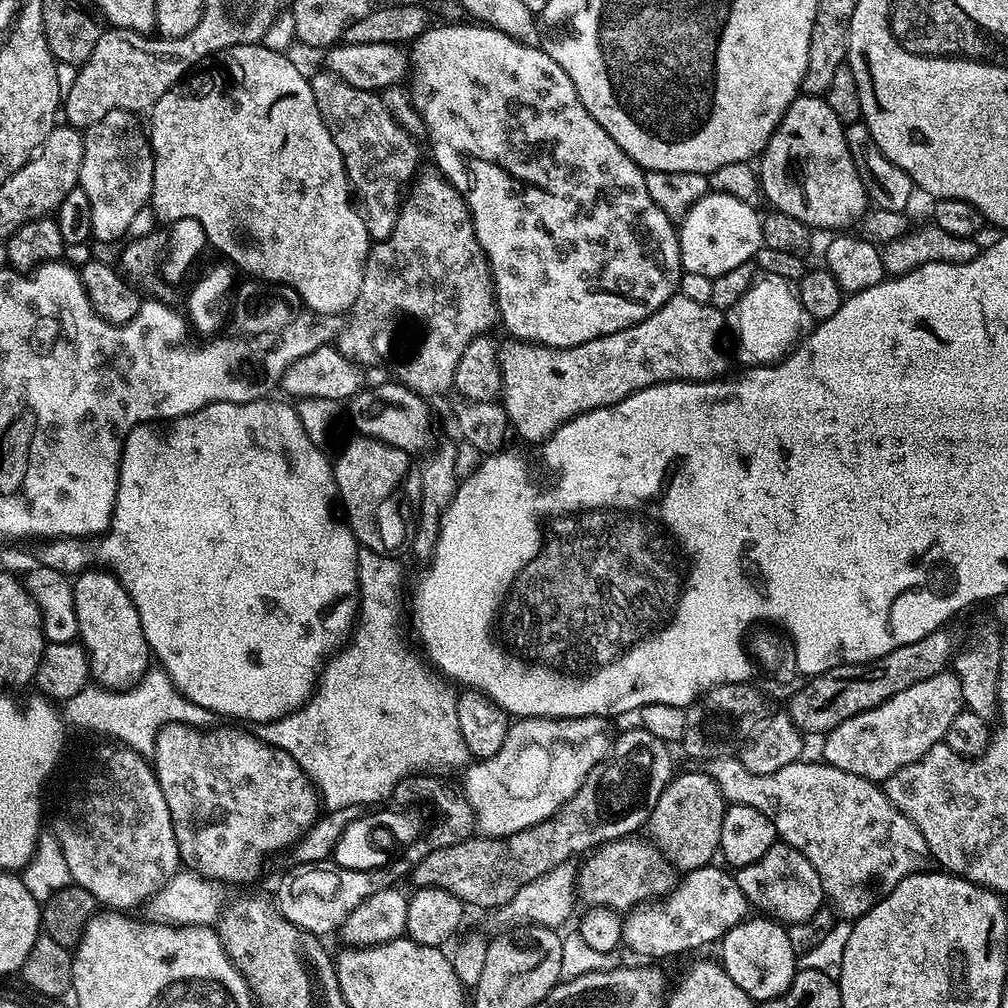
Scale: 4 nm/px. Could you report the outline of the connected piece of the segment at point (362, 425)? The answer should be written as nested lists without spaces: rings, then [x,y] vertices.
[[[389,382],[382,385],[365,387],[356,393],[346,404],[346,416],[352,419],[355,431],[362,436],[373,436],[375,440],[385,440],[390,446],[401,448],[403,452],[415,454],[423,453],[429,447],[428,439],[432,432],[432,412],[428,409],[429,401],[425,397],[412,392],[406,385],[399,382]]]

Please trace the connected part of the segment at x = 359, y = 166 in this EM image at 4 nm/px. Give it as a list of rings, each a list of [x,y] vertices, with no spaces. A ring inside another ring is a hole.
[[[327,70],[311,73],[310,83],[322,122],[326,122],[326,130],[330,130],[330,138],[334,138],[334,146],[338,146],[338,154],[344,159],[351,191],[360,195],[369,237],[373,241],[390,238],[406,199],[405,189],[418,176],[419,146],[392,117],[391,110],[384,105],[383,95],[358,90],[358,86],[350,86],[338,74]]]

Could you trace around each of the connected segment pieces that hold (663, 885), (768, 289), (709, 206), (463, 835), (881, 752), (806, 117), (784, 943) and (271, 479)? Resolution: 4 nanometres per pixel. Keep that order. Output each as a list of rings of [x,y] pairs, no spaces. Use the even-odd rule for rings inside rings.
[[[625,838],[611,840],[608,844],[602,844],[595,849],[579,865],[576,874],[576,891],[579,899],[585,900],[586,905],[595,908],[612,908],[613,911],[624,914],[629,910],[641,907],[645,902],[655,901],[655,896],[667,897],[678,883],[678,869],[664,856],[663,852],[651,839],[636,840],[640,838]]]
[[[765,272],[752,281],[750,290],[738,298],[734,307],[726,313],[727,331],[736,335],[736,356],[744,366],[775,364],[791,353],[801,339],[800,332],[800,293],[793,281],[778,278],[778,274]],[[744,300],[752,304],[752,316],[744,316]]]
[[[713,191],[694,202],[678,224],[681,269],[690,274],[714,277],[734,270],[734,266],[755,261],[756,251],[764,247],[764,239],[761,213],[756,213],[752,207],[749,201]]]
[[[409,774],[404,776],[395,784],[395,788],[389,796],[389,803],[400,810],[409,809],[410,805],[417,802],[423,792],[435,792],[434,800],[438,808],[440,817],[436,824],[427,833],[420,834],[418,837],[413,839],[411,843],[405,845],[402,850],[404,857],[401,856],[391,859],[389,864],[383,865],[382,867],[376,867],[378,872],[392,872],[392,880],[388,880],[388,889],[393,889],[398,883],[406,880],[411,875],[412,866],[415,866],[418,862],[422,862],[422,859],[426,858],[427,854],[432,854],[434,850],[443,848],[444,846],[456,845],[459,841],[469,839],[470,830],[474,828],[474,817],[472,814],[472,808],[468,804],[468,801],[463,795],[456,791],[454,792],[450,788],[444,788],[441,784],[426,776],[426,774]]]
[[[939,672],[934,678],[914,682],[902,694],[894,694],[894,698],[834,726],[823,737],[823,763],[873,782],[889,780],[895,772],[918,762],[934,745],[941,743],[946,730],[950,730],[950,722],[954,722],[964,707],[962,682],[955,672]]]
[[[803,94],[797,96],[768,140],[768,145],[758,157],[760,190],[763,199],[768,199],[775,211],[790,214],[790,218],[798,218],[812,230],[817,230],[816,228],[847,229],[844,228],[847,224],[855,225],[868,211],[870,201],[862,186],[862,178],[858,178],[854,158],[850,158],[850,150],[846,146],[844,137],[845,127],[838,118],[838,114],[830,110],[827,99]]]
[[[749,918],[738,926],[734,926],[719,941],[719,963],[723,964],[726,974],[746,990],[746,994],[754,1002],[773,1000],[781,996],[790,986],[798,971],[798,949],[792,945],[788,937],[789,929],[783,923],[771,918]],[[788,931],[788,932],[787,932]]]
[[[254,398],[245,404],[223,400],[187,412],[175,420],[134,426],[124,439],[112,523],[99,541],[100,560],[104,563],[101,565],[120,579],[120,584],[130,594],[142,622],[142,634],[146,634],[149,653],[160,659],[157,660],[159,667],[167,672],[176,688],[188,700],[217,717],[229,716],[232,722],[253,720],[256,726],[282,718],[308,700],[326,657],[337,647],[336,639],[349,633],[358,614],[358,545],[347,523],[341,522],[338,516],[336,521],[332,513],[332,504],[334,508],[337,499],[333,461],[325,449],[314,446],[314,442],[306,438],[306,430],[302,430],[302,422],[298,422],[298,414],[291,403],[268,399],[272,398]]]

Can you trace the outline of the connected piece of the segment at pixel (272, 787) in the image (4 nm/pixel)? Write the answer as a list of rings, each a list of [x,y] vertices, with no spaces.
[[[169,724],[160,729],[160,734],[156,739],[154,771],[162,790],[162,798],[166,798],[166,806],[170,810],[170,822],[174,826],[174,838],[178,842],[181,865],[185,869],[194,871],[199,876],[207,876],[211,880],[218,880],[226,884],[227,882],[230,884],[248,884],[259,874],[262,860],[270,852],[278,852],[284,847],[287,849],[295,844],[300,839],[300,833],[305,832],[309,826],[316,823],[322,804],[308,776],[294,762],[294,758],[290,754],[286,754],[286,750],[265,743],[257,735],[247,736],[246,733],[238,732],[234,728],[237,727],[232,726],[232,729],[218,728],[214,732],[208,732],[212,730],[199,730],[184,724]]]

